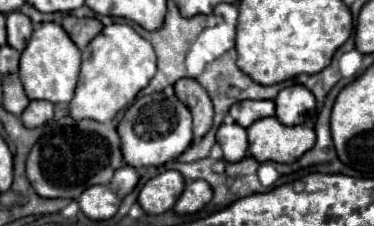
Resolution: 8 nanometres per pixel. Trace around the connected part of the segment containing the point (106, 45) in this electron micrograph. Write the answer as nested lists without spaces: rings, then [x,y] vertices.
[[[113,23],[83,49],[81,75],[75,97],[69,103],[69,115],[75,121],[93,119],[99,123],[111,121],[121,109],[133,103],[135,95],[147,87],[155,75],[155,53],[147,39],[137,35],[127,23]]]

